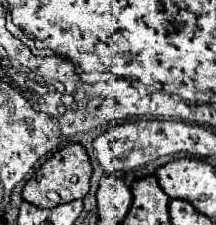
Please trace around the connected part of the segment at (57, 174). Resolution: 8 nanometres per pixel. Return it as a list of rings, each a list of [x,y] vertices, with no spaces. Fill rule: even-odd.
[[[74,143],[74,145],[68,145],[64,147],[62,151],[58,151],[56,155],[52,155],[36,173],[34,177],[24,185],[22,189],[22,199],[36,205],[36,207],[44,207],[44,209],[50,209],[50,207],[56,207],[60,203],[70,203],[74,199],[84,199],[88,195],[88,189],[90,189],[90,177],[92,177],[92,165],[90,165],[90,159],[84,151],[82,145]],[[50,193],[56,193],[58,199],[50,199],[48,195]]]

